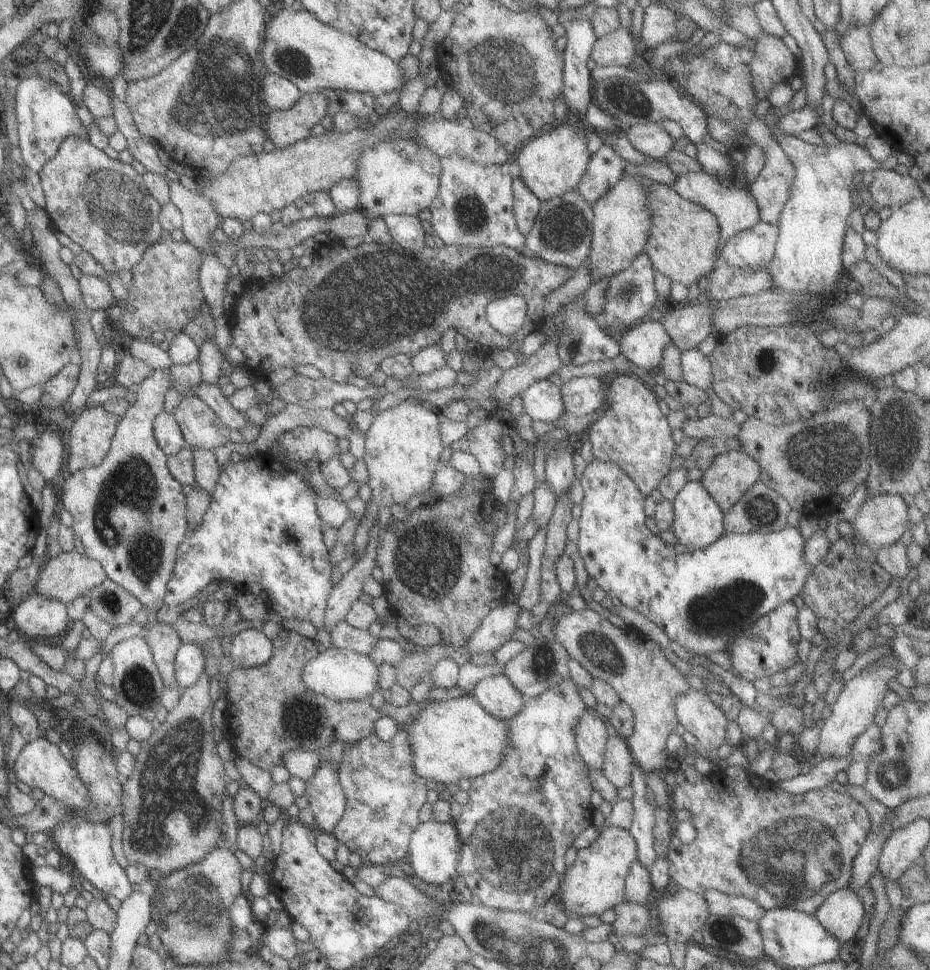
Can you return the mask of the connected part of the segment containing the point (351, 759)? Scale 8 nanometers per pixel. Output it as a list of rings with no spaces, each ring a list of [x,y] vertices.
[[[398,727],[392,738],[383,741],[374,733],[345,745],[337,776],[344,796],[344,811],[331,834],[355,852],[363,863],[399,864],[405,860],[409,836],[419,824],[417,812],[425,802],[425,779],[413,774],[411,749],[405,730]]]

